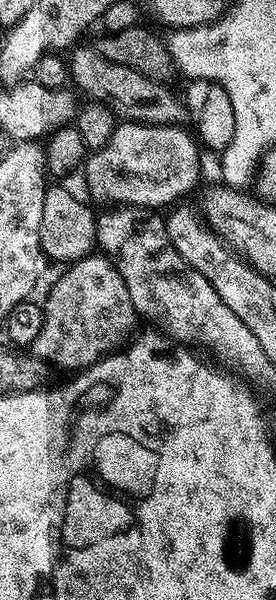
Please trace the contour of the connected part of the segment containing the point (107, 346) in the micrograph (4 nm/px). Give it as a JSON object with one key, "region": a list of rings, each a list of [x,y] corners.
{"region":[[[107,255],[85,256],[61,272],[48,297],[43,297],[42,334],[30,345],[30,352],[49,365],[83,370],[123,345],[124,335],[138,317],[128,295],[122,294],[120,272]]]}

